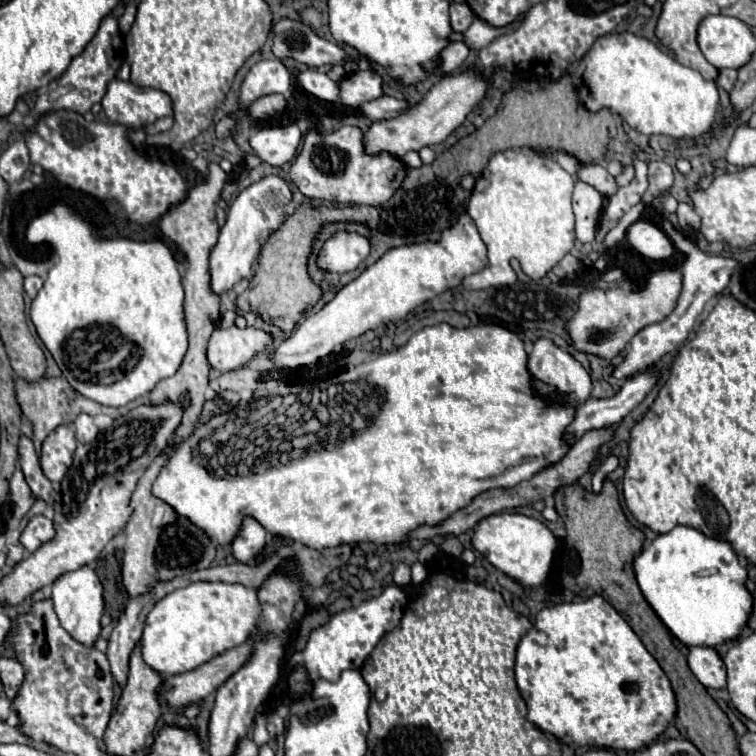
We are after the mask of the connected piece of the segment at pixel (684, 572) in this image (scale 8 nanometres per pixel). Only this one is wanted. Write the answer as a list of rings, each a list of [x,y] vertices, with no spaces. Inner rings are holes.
[[[676,526],[672,532],[660,534],[636,556],[634,572],[648,604],[686,646],[718,646],[734,640],[752,612],[752,596],[746,590],[746,568],[738,562],[732,546],[708,538],[690,526]],[[702,600],[708,606],[698,608],[696,602]]]

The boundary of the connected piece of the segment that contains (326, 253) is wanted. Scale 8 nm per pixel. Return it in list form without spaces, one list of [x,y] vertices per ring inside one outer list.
[[[338,232],[338,234],[332,234],[324,242],[324,246],[316,258],[316,264],[324,272],[344,274],[344,272],[352,272],[354,268],[358,268],[358,264],[368,254],[370,254],[368,238],[364,238],[356,232],[354,234]]]

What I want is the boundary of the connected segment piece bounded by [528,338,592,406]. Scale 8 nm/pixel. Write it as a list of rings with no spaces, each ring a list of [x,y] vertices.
[[[538,338],[534,342],[528,368],[534,378],[554,386],[568,404],[580,406],[592,392],[592,382],[586,368],[550,338]]]

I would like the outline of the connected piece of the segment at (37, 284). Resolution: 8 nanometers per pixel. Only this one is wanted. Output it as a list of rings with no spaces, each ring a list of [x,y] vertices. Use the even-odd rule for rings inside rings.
[[[26,276],[24,278],[24,290],[30,298],[34,298],[40,288],[42,288],[42,278],[40,276]]]

